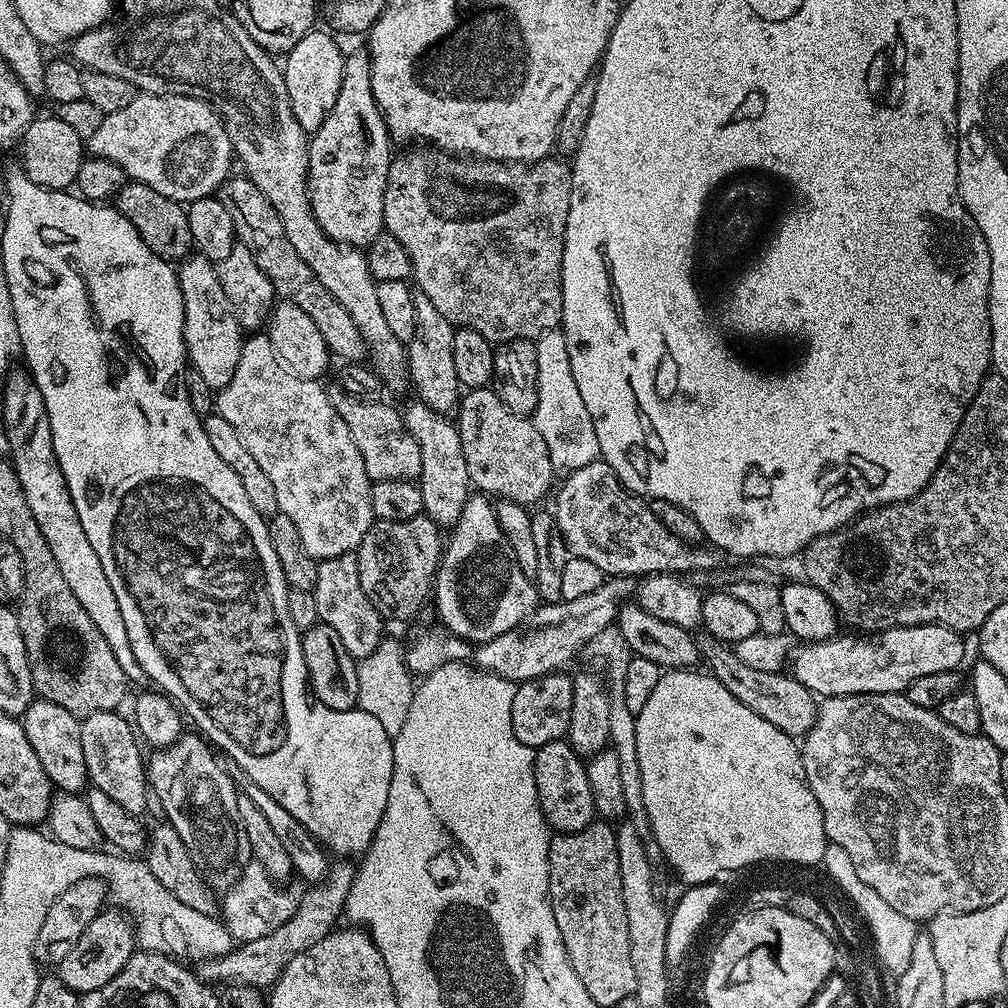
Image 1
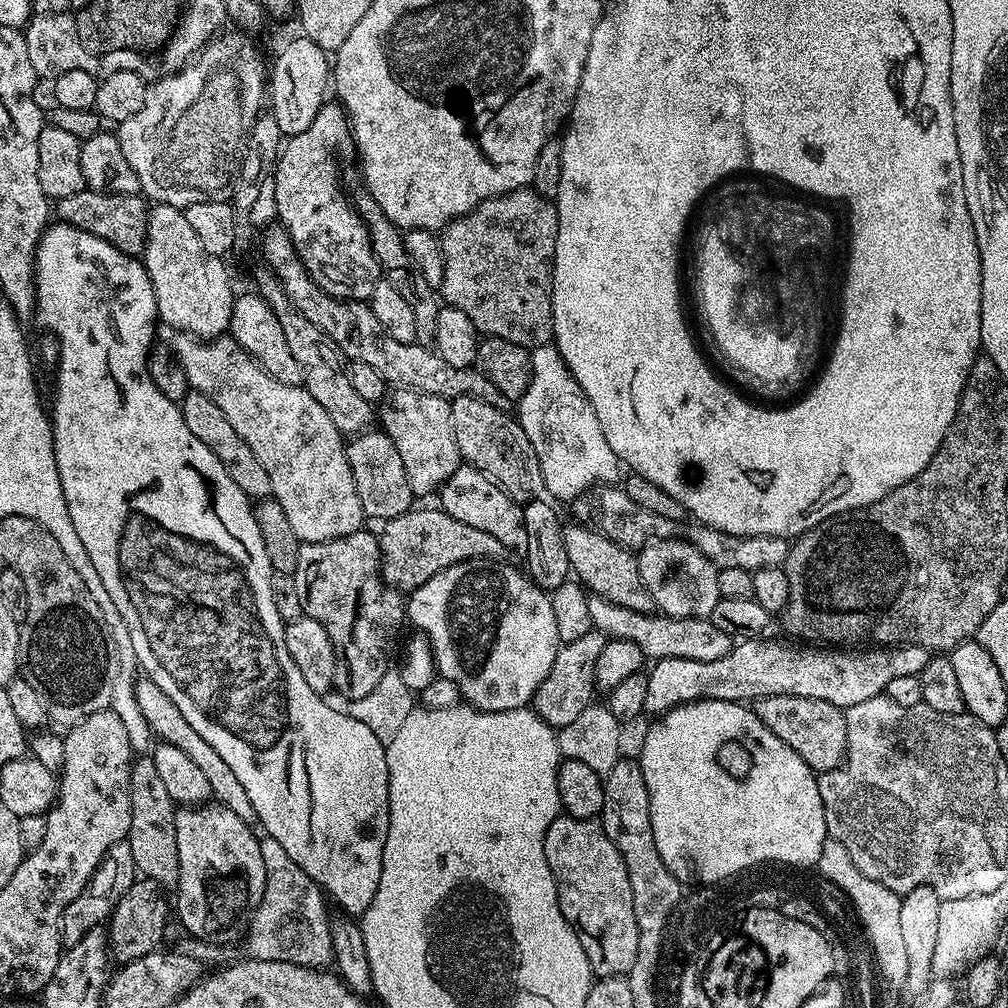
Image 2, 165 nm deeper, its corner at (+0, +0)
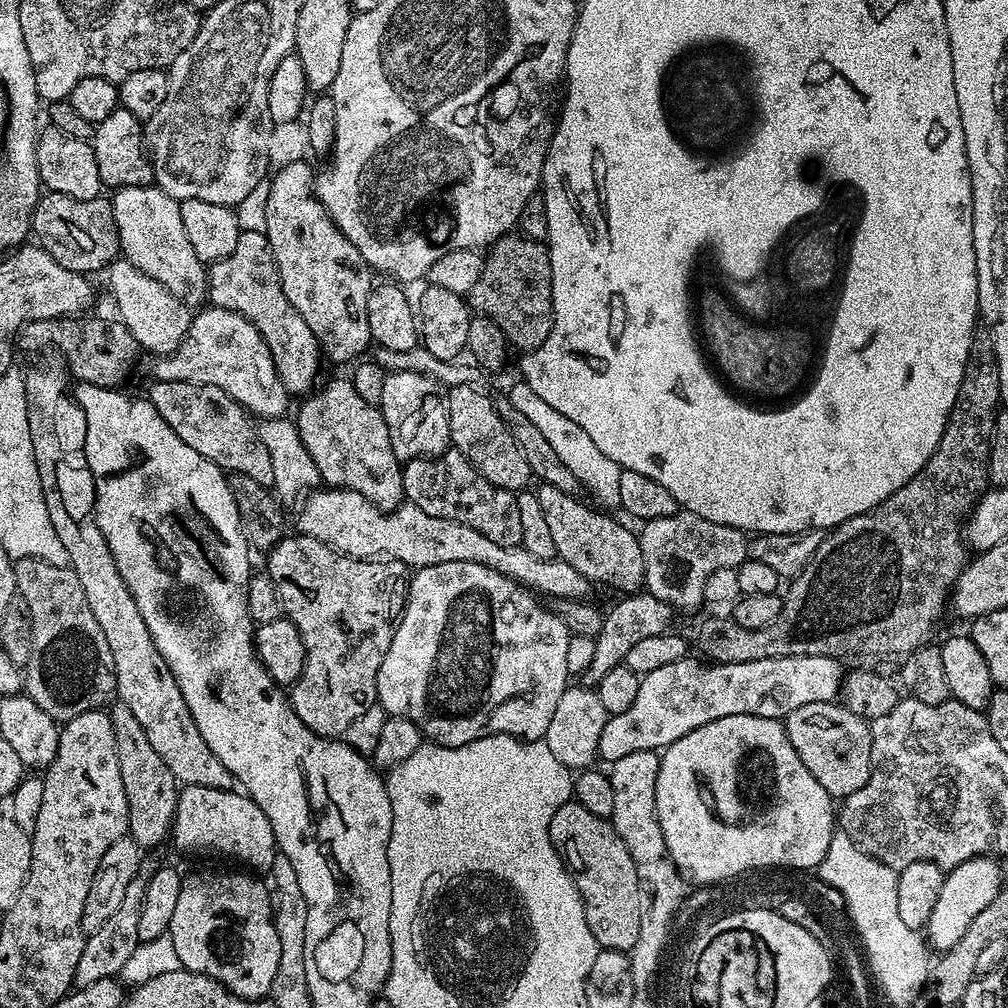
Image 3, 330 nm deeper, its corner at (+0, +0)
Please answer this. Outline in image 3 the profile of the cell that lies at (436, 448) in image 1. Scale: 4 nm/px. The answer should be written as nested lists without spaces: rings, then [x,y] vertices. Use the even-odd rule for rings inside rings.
[[[388,372],[382,386],[382,402],[378,406],[386,426],[390,430],[390,442],[394,446],[394,454],[401,460],[417,460],[418,458],[440,456],[450,448],[450,418],[445,389],[434,378],[421,372]]]

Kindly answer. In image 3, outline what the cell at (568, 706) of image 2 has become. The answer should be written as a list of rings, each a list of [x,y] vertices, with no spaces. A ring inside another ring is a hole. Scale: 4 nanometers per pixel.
[[[646,590],[620,598],[612,609],[607,609],[604,625],[599,636],[596,637],[594,658],[582,674],[583,683],[588,686],[597,686],[602,682],[602,678],[610,673],[610,670],[623,665],[626,653],[630,651],[630,646],[634,646],[634,642],[642,642],[646,638],[654,638],[654,634],[669,631],[673,627],[672,616],[674,616],[673,608],[666,602],[654,598]]]

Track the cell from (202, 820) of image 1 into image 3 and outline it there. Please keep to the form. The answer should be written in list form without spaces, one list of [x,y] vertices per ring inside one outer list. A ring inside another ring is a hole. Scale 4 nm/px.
[[[247,871],[244,872],[196,872],[193,876],[185,875],[182,879],[182,890],[178,890],[178,903],[174,910],[174,918],[170,918],[167,935],[172,937],[174,951],[178,954],[178,962],[183,971],[214,978],[219,984],[230,989],[235,996],[241,996],[247,1000],[263,1000],[271,993],[274,974],[278,974],[278,958],[282,958],[282,942],[278,938],[278,930],[274,919],[274,900],[269,889],[266,884],[266,889],[264,889],[262,881],[247,876],[247,874],[252,874]]]

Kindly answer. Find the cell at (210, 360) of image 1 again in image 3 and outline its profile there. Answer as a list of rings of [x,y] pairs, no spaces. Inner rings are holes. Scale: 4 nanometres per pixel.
[[[152,184],[117,188],[110,199],[123,259],[138,266],[142,274],[150,274],[154,282],[162,282],[162,286],[166,286],[166,290],[170,290],[170,294],[184,304],[203,305],[208,295],[208,268],[200,261],[198,254],[194,254],[190,238],[186,238],[180,201]]]

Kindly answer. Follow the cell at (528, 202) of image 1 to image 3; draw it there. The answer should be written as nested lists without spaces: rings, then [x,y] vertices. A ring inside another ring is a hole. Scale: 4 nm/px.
[[[519,234],[503,236],[487,249],[482,274],[470,294],[473,313],[489,316],[513,349],[533,352],[552,329],[552,271],[547,243]]]

